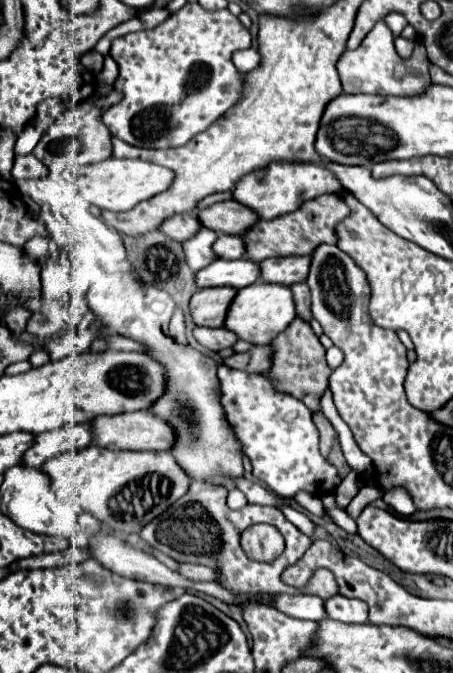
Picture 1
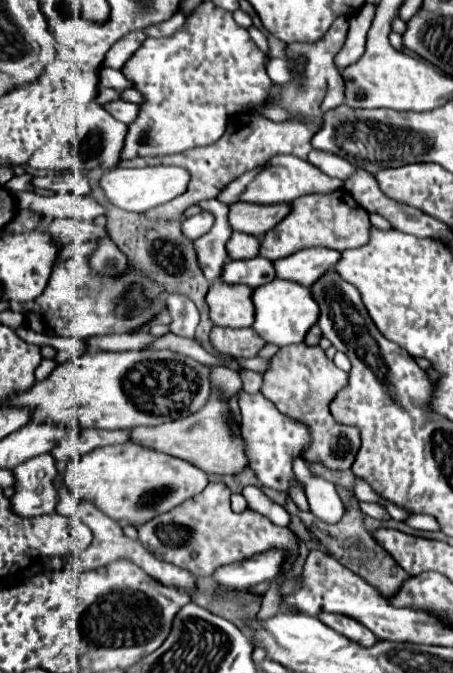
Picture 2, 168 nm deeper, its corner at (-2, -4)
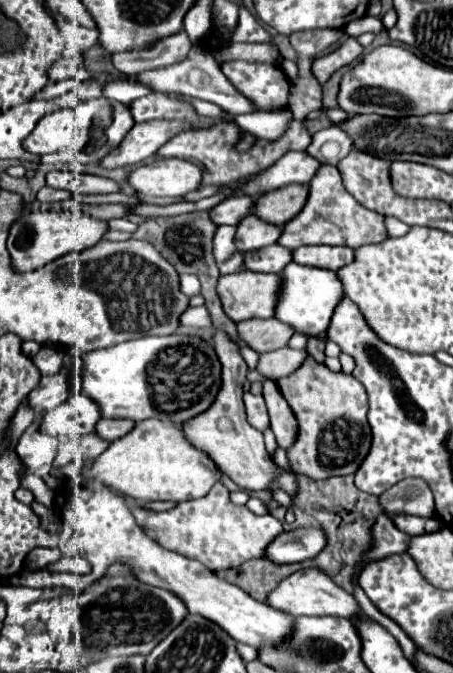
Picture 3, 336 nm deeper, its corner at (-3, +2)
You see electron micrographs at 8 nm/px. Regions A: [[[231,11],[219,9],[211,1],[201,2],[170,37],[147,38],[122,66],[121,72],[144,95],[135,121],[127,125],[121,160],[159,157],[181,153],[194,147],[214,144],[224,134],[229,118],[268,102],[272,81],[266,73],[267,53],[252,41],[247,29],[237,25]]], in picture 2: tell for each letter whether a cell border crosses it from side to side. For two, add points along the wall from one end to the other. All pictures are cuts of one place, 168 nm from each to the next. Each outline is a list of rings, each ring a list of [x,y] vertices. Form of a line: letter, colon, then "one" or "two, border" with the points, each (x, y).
A: one

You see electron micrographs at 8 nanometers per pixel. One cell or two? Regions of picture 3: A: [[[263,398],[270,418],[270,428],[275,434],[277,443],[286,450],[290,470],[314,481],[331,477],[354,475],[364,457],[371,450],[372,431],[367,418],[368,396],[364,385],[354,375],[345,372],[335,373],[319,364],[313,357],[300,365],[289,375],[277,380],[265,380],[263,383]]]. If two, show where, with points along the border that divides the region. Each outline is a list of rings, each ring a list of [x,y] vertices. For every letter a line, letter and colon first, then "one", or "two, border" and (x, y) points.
A: two, border (276, 380), (275, 384), (294, 414), (297, 426), (296, 436), (286, 450)

